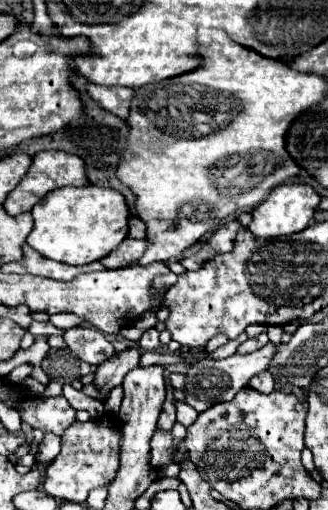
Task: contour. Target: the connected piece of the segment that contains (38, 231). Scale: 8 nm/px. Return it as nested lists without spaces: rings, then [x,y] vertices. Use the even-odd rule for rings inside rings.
[[[60,187],[50,191],[34,209],[34,229],[28,235],[28,245],[48,259],[68,265],[86,265],[100,261],[112,253],[128,237],[128,205],[116,189],[104,187]]]

